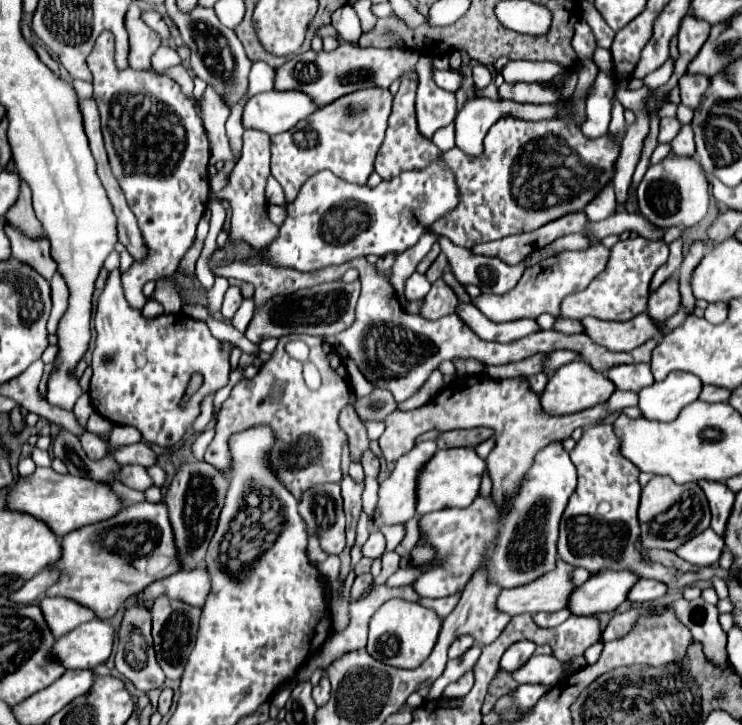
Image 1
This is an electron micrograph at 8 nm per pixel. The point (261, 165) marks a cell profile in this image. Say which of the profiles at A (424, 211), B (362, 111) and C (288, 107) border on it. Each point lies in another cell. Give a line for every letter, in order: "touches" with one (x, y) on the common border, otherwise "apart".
A: touches (274, 239)
B: touches (270, 155)
C: touches (259, 130)

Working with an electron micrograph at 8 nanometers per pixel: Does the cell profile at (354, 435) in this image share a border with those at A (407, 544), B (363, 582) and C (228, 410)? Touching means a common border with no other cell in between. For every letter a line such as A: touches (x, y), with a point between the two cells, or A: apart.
A: apart
B: apart
C: touches (338, 419)

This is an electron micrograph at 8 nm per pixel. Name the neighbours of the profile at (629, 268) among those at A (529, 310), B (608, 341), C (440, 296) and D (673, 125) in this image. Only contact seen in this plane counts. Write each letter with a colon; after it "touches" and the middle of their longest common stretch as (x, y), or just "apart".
A: touches (586, 287)
B: touches (612, 320)
C: apart
D: apart

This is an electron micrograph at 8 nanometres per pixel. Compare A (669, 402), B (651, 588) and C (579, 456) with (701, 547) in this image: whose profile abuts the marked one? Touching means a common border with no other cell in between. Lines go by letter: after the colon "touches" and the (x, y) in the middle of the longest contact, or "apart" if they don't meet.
A: apart
B: apart
C: touches (708, 566)

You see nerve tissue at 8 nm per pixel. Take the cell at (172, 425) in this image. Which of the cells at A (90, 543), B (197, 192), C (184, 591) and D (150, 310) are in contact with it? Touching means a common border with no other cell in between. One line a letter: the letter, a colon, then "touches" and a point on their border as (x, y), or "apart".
A: apart
B: touches (124, 297)
C: apart
D: touches (150, 317)

